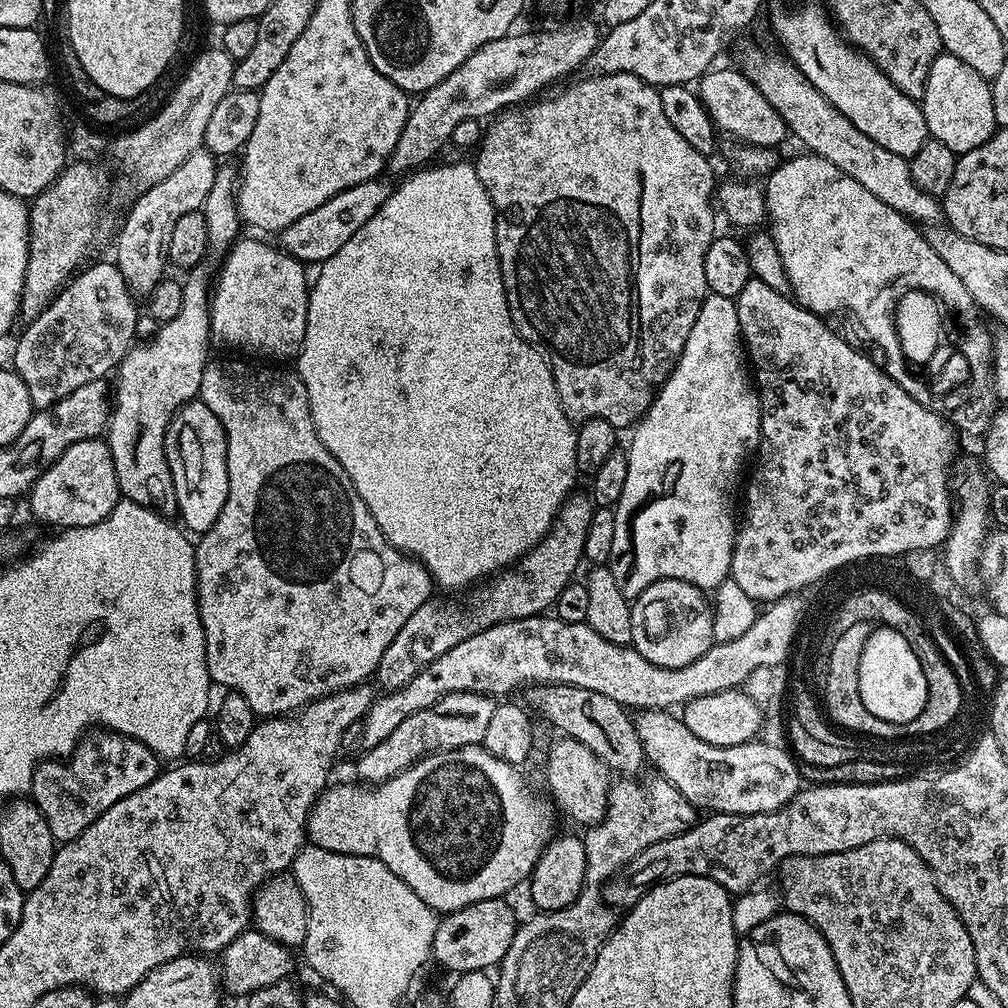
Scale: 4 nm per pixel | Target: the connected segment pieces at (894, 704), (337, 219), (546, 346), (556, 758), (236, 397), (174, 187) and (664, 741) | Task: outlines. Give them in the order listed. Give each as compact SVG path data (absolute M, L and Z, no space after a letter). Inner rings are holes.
M876 626L872 633L867 633L862 647L855 661L858 666L858 690L860 691L860 701L874 718L882 718L886 722L895 724L906 724L922 714L922 710L928 701L928 687L926 686L926 674L922 674L922 665L918 662L918 657L914 650L910 648L910 642L903 632L894 630L887 626Z
M377 178L350 186L350 190L342 190L342 194L334 194L334 198L330 198L330 202L322 202L318 210L302 214L298 222L290 222L290 226L279 233L279 247L298 258L305 266L316 266L329 260L338 254L338 250L342 250L342 246L346 246L346 242L350 242L350 238L354 238L354 234L358 234L358 230L362 230L362 226L366 226L366 222L370 222L370 218L374 218L374 214L378 214L392 189L391 183L387 184L384 178Z
M588 74L585 77L562 89L557 96L548 96L545 100L536 98L523 106L501 111L489 123L493 124L483 129L482 139L474 152L474 163L478 182L482 182L496 208L498 262L516 333L527 344L534 345L552 368L552 377L569 420L583 422L602 418L618 430L628 430L647 412L656 393L674 370L686 346L686 338L690 338L690 330L694 330L694 318L698 318L704 297L709 295L705 262L706 250L710 250L710 242L718 232L714 211L714 189L718 179L712 173L713 161L698 154L698 150L670 126L662 111L660 93L653 85L642 82L642 78L634 78L634 74Z
M556 738L548 752L548 765L544 768L544 776L548 779L547 795L551 803L559 811L561 808L574 823L591 826L598 824L606 814L610 770L602 762L602 758L594 754L594 750L590 750L590 746L582 746L582 742L577 740Z
M244 358L232 359L236 360L209 359L207 366L202 370L202 386L200 387L199 394L199 399L203 400L206 406L210 406L210 410L214 410L214 418L218 418L218 422L222 422L222 430L226 434L226 466L228 467L226 506L222 506L222 514L218 514L214 526L210 526L210 530L203 532L194 544L196 549L196 601L198 602L198 610L200 611L204 641L206 642L206 666L208 667L208 676L211 678L213 685L220 687L221 684L224 690L235 690L239 692L242 698L246 698L246 702L250 702L250 710L254 710L257 717L287 716L293 712L299 712L301 708L305 708L307 704L314 702L318 698L352 688L355 684L365 683L375 673L382 654L386 654L386 646L390 646L390 642L394 642L394 634L398 634L398 630L402 630L402 626L406 626L406 618L410 618L410 614L414 614L414 610L418 610L424 604L429 603L431 596L428 595L434 592L434 585L432 583L432 575L427 572L420 561L413 560L411 556L406 556L404 553L399 552L385 538L384 531L378 526L378 522L374 522L374 518L370 514L366 502L362 502L358 490L354 490L354 482L350 482L350 474L346 474L346 470L340 465L338 458L334 458L334 454L330 454L330 450L326 450L326 446L318 438L318 434L314 430L312 415L310 414L306 386L302 382L300 373L295 370L289 370L287 372L284 366L259 368L256 365L259 363L249 362Z
M201 146L174 174L162 178L162 182L147 185L144 192L132 204L120 233L116 236L116 269L126 278L126 286L133 297L147 298L158 286L158 282L165 279L166 253L170 242L170 230L174 230L178 218L187 212L201 211L206 202L206 194L210 194L210 186L214 186L214 174L218 167L217 157L207 148Z
M662 708L637 711L634 719L638 738L642 741L645 761L649 765L653 764L660 771L657 773L670 781L697 809L707 810L712 814L725 812L739 816L773 812L789 804L802 787L800 769L787 747L784 749L776 744L763 744L763 739L760 738L738 746L710 746L710 742L702 742L702 738L690 734L679 715Z

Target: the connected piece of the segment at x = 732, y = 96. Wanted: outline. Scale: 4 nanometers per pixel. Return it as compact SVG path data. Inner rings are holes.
M716 66L705 72L698 81L698 95L706 106L713 124L723 135L725 132L726 135L733 136L741 145L779 149L780 143L783 142L784 136L789 135L789 131L778 110L774 110L774 106L770 106L770 102L762 98L754 82L750 82L750 78L746 78L739 67L720 67Z

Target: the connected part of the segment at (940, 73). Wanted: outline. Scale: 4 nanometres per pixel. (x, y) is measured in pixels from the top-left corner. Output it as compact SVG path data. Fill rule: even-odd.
M947 54L936 57L930 66L930 74L926 78L922 107L929 137L942 142L942 146L950 146L950 150L957 154L963 154L982 146L982 142L989 140L998 131L994 118L992 85L982 78L982 74L975 72L971 66L966 66L966 62L962 62L962 58L954 58Z

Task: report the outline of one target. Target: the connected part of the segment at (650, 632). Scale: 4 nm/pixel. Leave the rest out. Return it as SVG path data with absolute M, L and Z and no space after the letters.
M659 580L654 582L642 593L631 601L632 605L632 642L631 647L642 654L654 666L663 668L677 668L694 662L694 658L702 658L706 650L712 647L712 608L703 591L681 580Z

